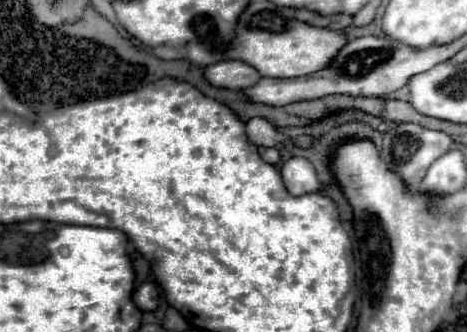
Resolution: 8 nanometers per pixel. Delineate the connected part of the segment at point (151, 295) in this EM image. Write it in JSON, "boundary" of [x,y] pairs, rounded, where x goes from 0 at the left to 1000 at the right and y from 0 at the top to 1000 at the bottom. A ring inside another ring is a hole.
{"boundary":[[[306,849],[302,861],[293,861],[281,886],[281,904],[289,910],[289,922],[306,940],[328,940],[340,916],[340,861],[332,849]]]}

